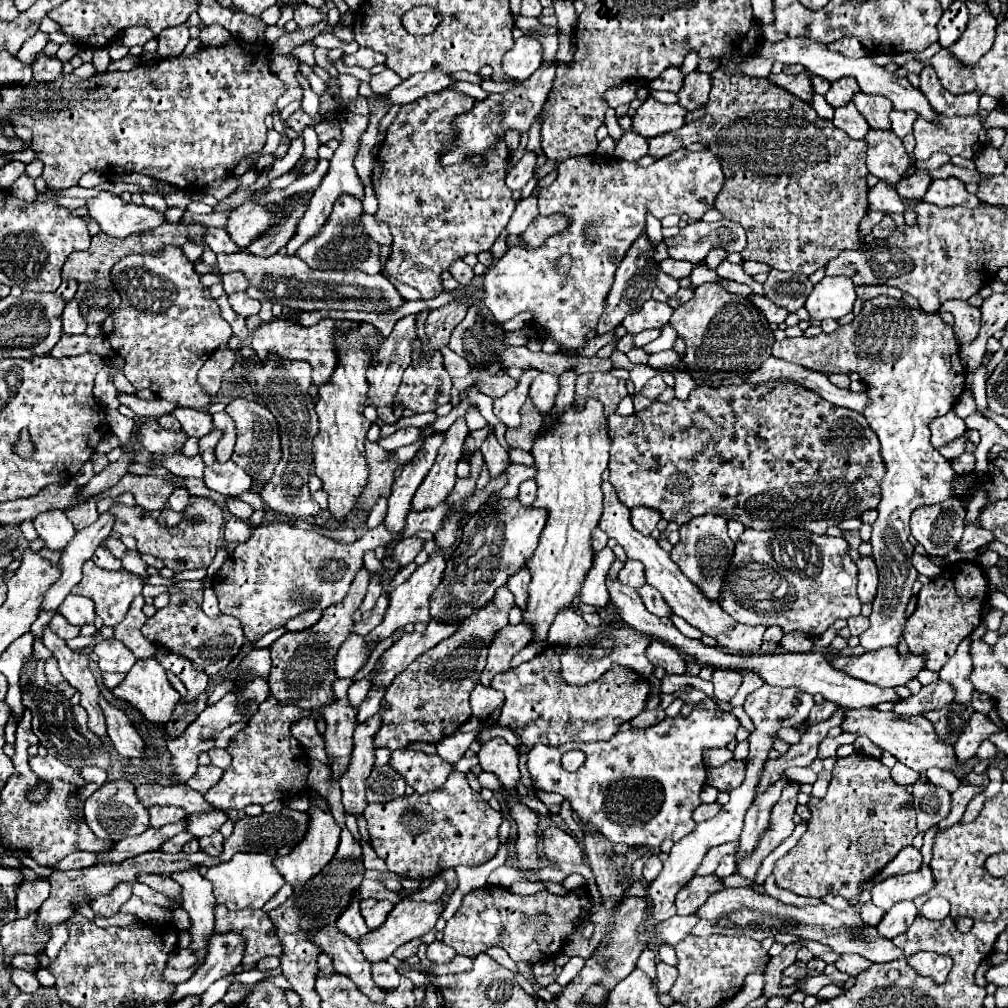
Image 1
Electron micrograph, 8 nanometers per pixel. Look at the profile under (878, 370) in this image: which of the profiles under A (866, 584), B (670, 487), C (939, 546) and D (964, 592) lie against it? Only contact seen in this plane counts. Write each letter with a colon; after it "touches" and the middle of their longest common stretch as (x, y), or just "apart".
A: touches (878, 577)
B: touches (880, 454)
C: touches (925, 505)
D: touches (904, 626)

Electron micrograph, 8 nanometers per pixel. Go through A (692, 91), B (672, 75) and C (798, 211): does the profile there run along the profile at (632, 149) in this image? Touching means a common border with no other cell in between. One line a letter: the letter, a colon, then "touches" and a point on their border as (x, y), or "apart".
A: apart
B: apart
C: touches (648, 145)

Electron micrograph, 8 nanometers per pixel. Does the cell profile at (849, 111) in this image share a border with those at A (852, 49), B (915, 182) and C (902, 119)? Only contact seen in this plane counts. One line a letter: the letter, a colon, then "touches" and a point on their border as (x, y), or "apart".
A: apart
B: apart
C: apart

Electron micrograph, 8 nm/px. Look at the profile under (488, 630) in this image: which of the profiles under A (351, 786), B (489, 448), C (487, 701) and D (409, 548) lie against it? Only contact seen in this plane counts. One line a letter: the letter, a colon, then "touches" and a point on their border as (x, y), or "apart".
A: touches (377, 730)
B: apart
C: touches (469, 698)
D: apart

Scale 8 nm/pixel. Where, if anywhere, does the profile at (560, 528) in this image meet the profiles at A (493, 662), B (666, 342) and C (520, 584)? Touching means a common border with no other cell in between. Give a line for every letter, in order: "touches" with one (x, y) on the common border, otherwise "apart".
A: touches (531, 629)
B: apart
C: touches (528, 585)

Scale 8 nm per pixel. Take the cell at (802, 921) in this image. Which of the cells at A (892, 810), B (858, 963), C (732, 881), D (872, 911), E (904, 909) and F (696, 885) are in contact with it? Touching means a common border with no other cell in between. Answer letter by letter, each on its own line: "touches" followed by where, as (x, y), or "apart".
A: touches (792, 847)
B: touches (859, 955)
C: touches (742, 886)
D: touches (863, 921)
E: touches (882, 936)
F: touches (707, 899)

